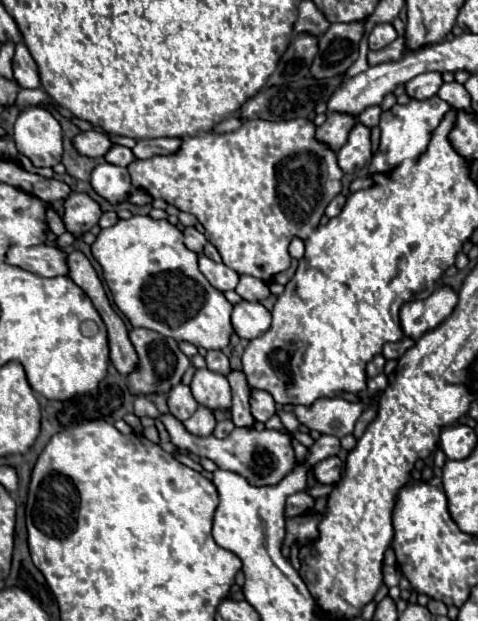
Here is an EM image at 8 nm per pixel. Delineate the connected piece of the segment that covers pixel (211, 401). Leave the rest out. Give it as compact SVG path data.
M197 369L191 381L191 391L195 401L211 411L231 409L231 387L225 375L217 375L209 369Z

